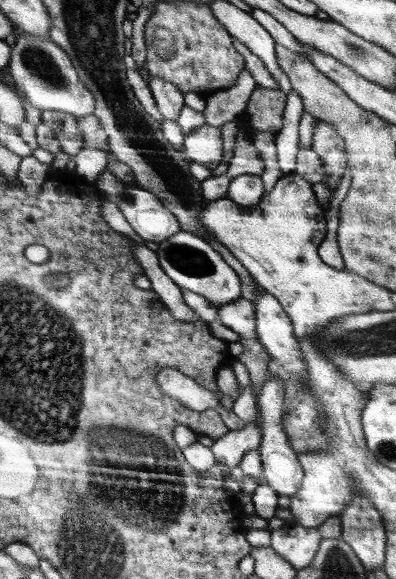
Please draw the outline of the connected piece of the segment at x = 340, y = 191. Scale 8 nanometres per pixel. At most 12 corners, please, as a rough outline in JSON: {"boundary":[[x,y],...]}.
{"boundary":[[350,161],[325,212],[325,240],[317,249],[321,261],[346,267],[337,242],[338,212],[351,188]]}

